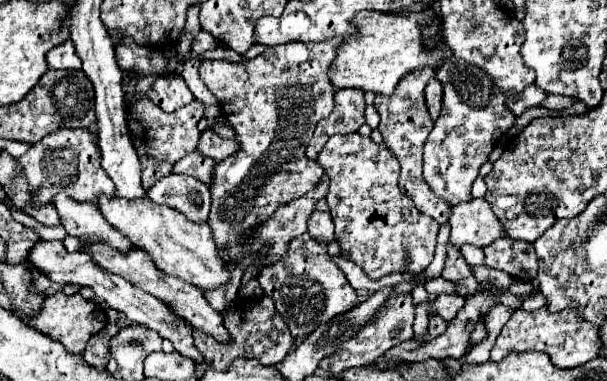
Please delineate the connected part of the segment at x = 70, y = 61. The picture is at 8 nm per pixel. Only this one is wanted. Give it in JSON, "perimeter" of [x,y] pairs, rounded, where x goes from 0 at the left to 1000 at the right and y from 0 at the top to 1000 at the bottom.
{"perimeter":[[[109,105],[105,115],[86,126],[79,136],[79,178],[82,184],[129,184],[135,173],[132,152],[125,147],[125,131],[122,131],[122,115],[115,105]]]}

